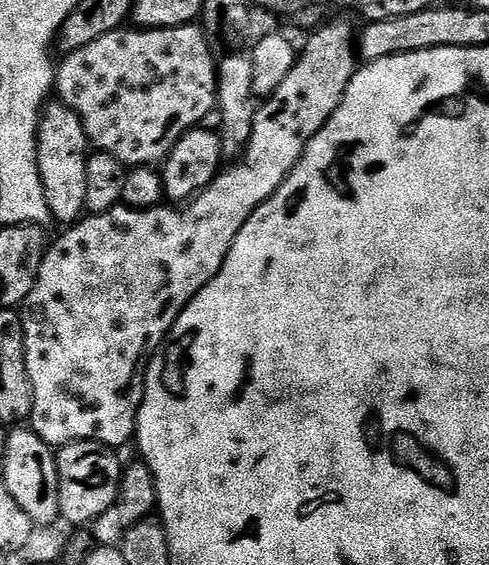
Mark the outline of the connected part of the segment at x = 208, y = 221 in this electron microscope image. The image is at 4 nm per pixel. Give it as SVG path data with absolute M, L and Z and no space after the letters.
M331 22L328 26L323 24L312 34L315 35L304 46L301 46L301 53L298 55L293 72L289 72L289 76L277 88L277 92L256 109L252 136L242 159L220 169L217 177L200 194L196 194L190 202L179 209L176 209L174 205L164 204L154 206L151 210L134 210L120 204L109 212L92 214L68 225L64 229L67 231L56 242L54 239L48 245L45 256L41 260L41 272L37 272L37 284L33 284L33 292L29 292L29 296L25 296L21 307L23 327L25 328L25 364L29 372L29 380L33 384L33 412L29 419L29 428L37 436L41 436L41 440L45 440L45 444L49 444L52 448L58 448L68 446L70 442L99 442L103 446L118 448L136 437L139 409L143 403L143 385L147 382L147 369L151 359L159 353L163 343L166 342L167 335L170 334L177 316L181 316L181 312L193 300L193 296L197 296L197 292L201 292L201 288L205 288L205 284L209 284L209 280L213 280L213 276L217 276L217 272L221 272L237 232L241 232L241 228L249 220L249 216L253 216L253 212L257 212L257 208L261 208L261 204L265 204L265 200L272 198L277 192L277 188L281 188L281 184L293 172L293 168L303 159L303 153L307 151L307 146L313 140L313 136L317 136L317 132L321 132L321 128L325 128L325 124L331 119L333 112L337 112L337 108L353 80L357 69L357 34L356 31L351 31L350 24L347 22Z

